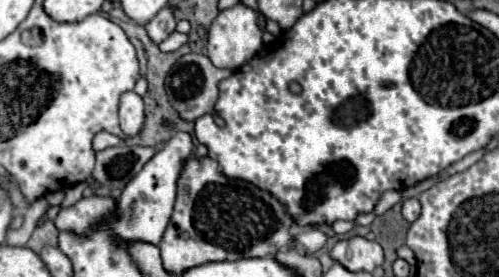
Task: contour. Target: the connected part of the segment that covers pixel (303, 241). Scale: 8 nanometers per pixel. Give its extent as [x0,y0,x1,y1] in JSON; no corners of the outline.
[295,229,327,253]

